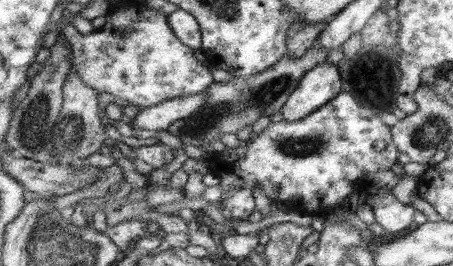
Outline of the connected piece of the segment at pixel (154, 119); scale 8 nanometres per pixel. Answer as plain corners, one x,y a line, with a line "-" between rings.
206,90
199,94
170,99
158,105
140,109
133,120
126,121
130,127
142,128
145,131
167,130
174,121
186,119
190,114
196,113
204,103
206,103

